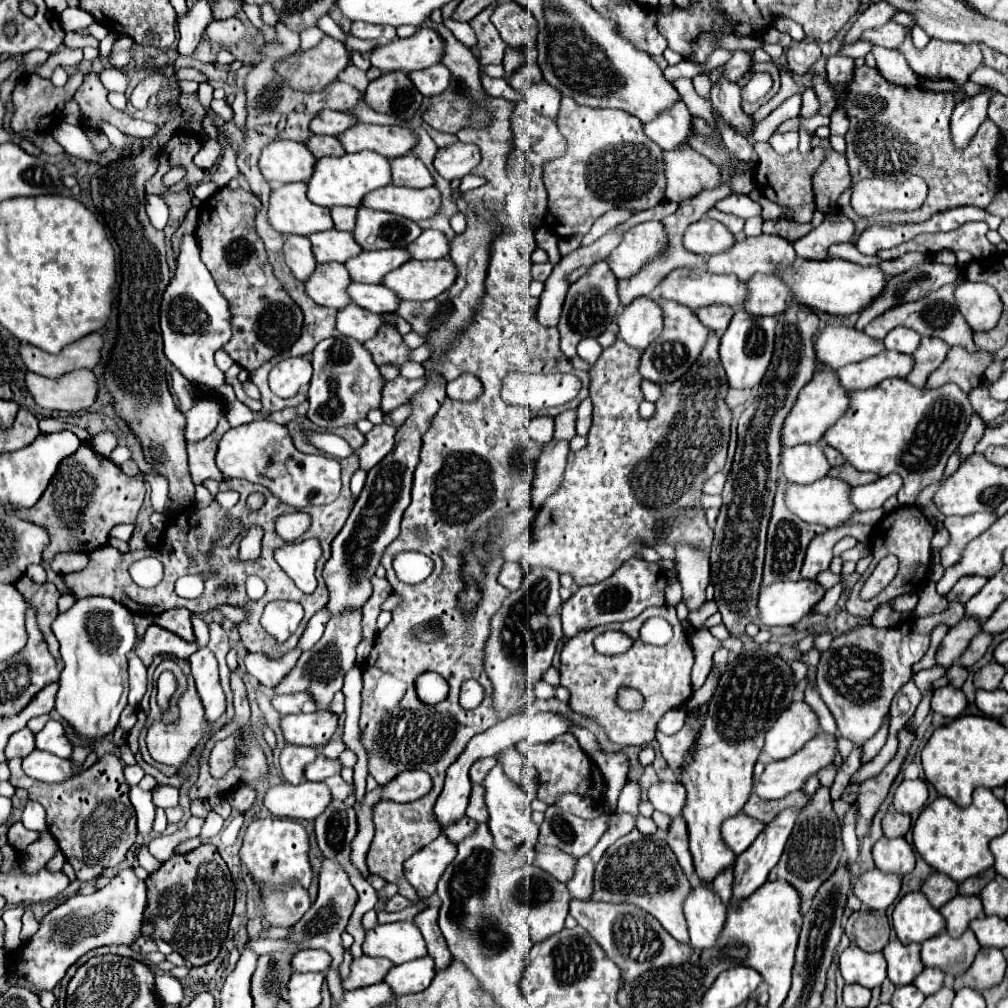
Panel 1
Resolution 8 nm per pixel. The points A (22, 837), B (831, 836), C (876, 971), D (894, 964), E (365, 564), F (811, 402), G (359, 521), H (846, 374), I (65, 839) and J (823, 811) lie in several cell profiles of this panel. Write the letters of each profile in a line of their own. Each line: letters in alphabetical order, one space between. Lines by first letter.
A
B J
C
D
E G
F
H
I

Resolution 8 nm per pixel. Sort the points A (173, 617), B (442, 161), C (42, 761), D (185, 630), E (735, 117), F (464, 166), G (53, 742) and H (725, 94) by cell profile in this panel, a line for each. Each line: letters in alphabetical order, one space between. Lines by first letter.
A D
B F
C
E H
G

